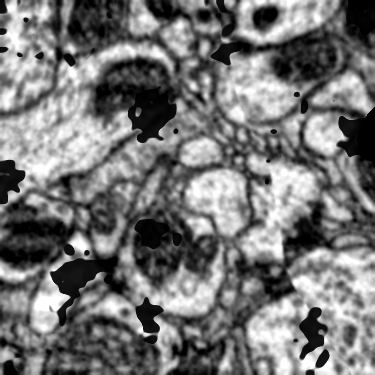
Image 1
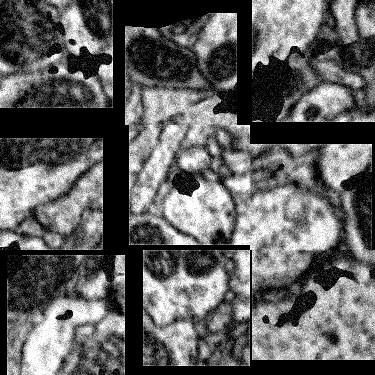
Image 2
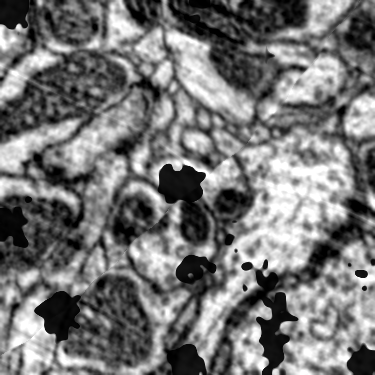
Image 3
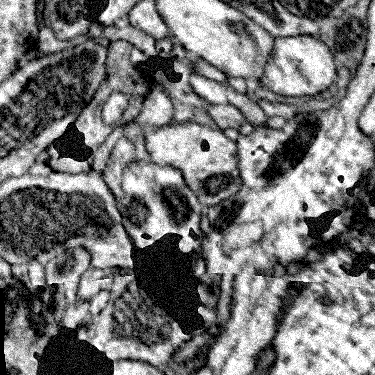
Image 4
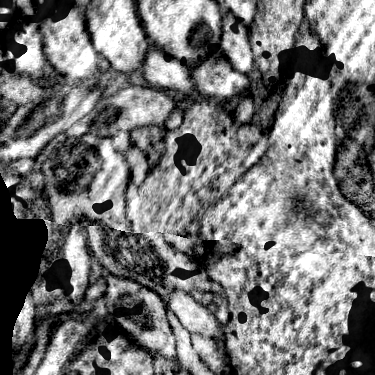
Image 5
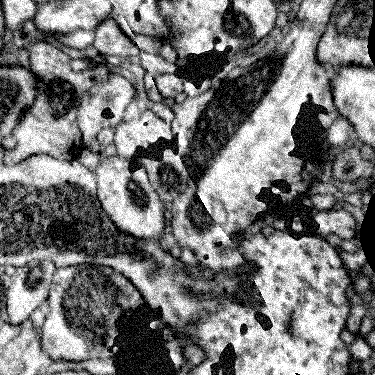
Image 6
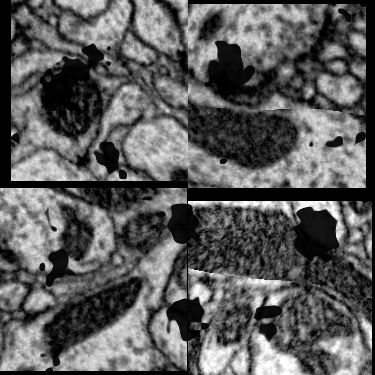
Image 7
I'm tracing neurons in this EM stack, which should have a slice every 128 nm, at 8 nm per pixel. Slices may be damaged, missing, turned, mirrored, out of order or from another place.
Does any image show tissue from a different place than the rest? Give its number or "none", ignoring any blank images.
5

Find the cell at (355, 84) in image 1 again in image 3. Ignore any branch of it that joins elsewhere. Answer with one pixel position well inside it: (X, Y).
(317, 78)

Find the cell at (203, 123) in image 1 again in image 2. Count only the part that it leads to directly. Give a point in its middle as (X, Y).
(93, 191)

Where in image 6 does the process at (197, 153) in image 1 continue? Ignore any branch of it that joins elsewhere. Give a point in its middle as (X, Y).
(170, 86)

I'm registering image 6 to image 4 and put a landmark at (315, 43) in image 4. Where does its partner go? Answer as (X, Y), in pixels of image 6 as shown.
(263, 0)

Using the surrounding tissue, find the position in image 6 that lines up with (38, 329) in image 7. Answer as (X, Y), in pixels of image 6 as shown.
(201, 114)

